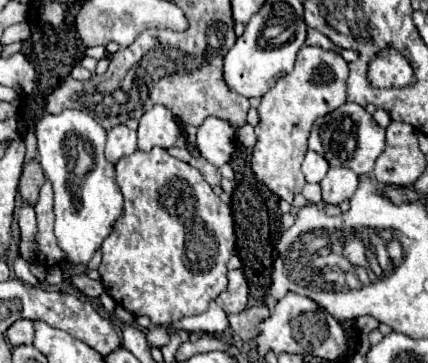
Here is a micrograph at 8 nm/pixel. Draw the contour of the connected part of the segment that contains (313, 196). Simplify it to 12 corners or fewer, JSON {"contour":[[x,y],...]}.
{"contour":[[306,184],[302,190],[310,204],[322,206],[320,186]]}

